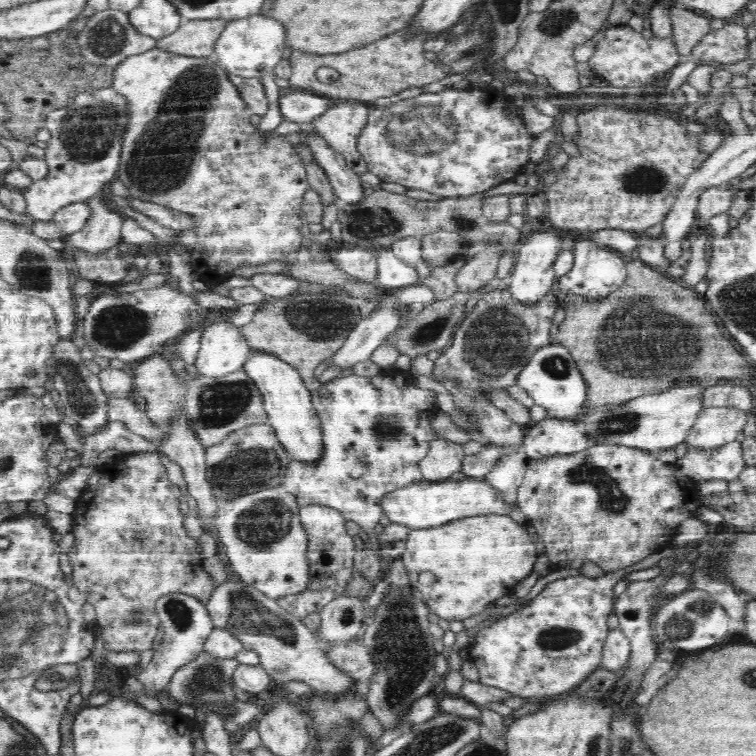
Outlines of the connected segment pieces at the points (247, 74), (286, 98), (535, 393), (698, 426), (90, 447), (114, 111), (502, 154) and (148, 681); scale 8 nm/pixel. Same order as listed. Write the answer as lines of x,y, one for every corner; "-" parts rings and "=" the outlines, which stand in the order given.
258,13
228,22
216,40
213,56
231,74
247,79
260,78
273,72
283,59
286,47
286,28
282,23
=
295,89
291,93
282,92
279,97
282,119
301,125
308,124
312,122
313,118
324,114
328,108
335,105
326,98
303,89
=
551,342
531,356
520,372
516,385
526,390
536,405
547,410
548,418
570,418
574,414
584,413
588,387
576,361
562,344
=
732,407
702,409
696,416
694,426
686,436
687,447
714,452
722,446
735,442
738,434
748,424
749,411
=
109,420
106,426
96,434
83,436
82,446
84,452
80,461
81,465
86,467
96,467
98,456
108,449
116,449
122,454
157,452
152,442
143,436
136,435
126,428
123,422
117,420
=
112,86
82,91
75,94
72,104
51,111
43,126
51,134
43,156
49,168
48,174
22,190
28,215
34,219
52,221
57,210
64,206
82,202
115,187
122,136
128,120
128,99
=
468,83
462,88
456,85
436,93
426,92
414,98
395,99
386,110
371,109
366,126
358,135
357,149
366,161
368,171
382,182
401,184
407,189
426,190
446,198
484,193
514,179
524,172
524,166
529,162
528,153
534,136
528,134
524,120
506,114
512,99
490,86
480,91
=
180,592
166,594
156,602
155,609
164,627
162,642
148,665
135,675
135,678
143,684
142,691
150,698
155,698
156,694
160,694
164,690
164,686
169,683
172,675
181,666
194,660
194,657
205,646
204,642
206,642
208,636
215,629
205,603
200,602
194,596
181,594

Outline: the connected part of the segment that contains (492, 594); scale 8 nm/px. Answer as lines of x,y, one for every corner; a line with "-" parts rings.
502,514
474,515
434,528
411,530
401,559
406,567
410,586
421,594
429,609
440,618
461,621
483,612
494,600
514,594
512,588
534,568
532,564
538,557
534,546
525,524
516,524
515,520

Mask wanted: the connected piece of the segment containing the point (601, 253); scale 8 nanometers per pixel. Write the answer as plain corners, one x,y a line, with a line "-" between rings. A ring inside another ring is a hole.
575,240
574,246
570,248
574,253
574,264
568,274
557,277
561,291
586,296
586,298
602,298
618,290
627,277
627,264
622,258
608,250
608,248
596,248
595,242
590,240

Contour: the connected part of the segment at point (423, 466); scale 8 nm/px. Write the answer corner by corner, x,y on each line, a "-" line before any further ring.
447,439
433,440
428,455
419,464
423,480
440,481
450,479
462,468
465,454
461,444

